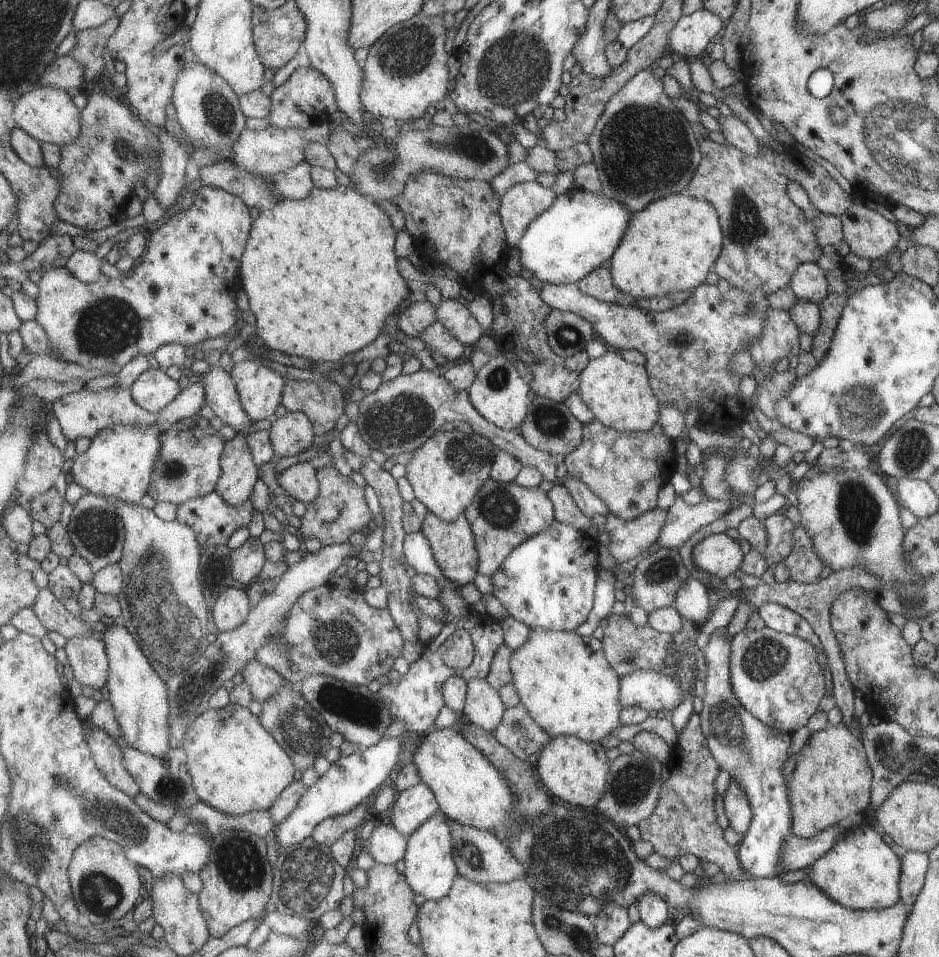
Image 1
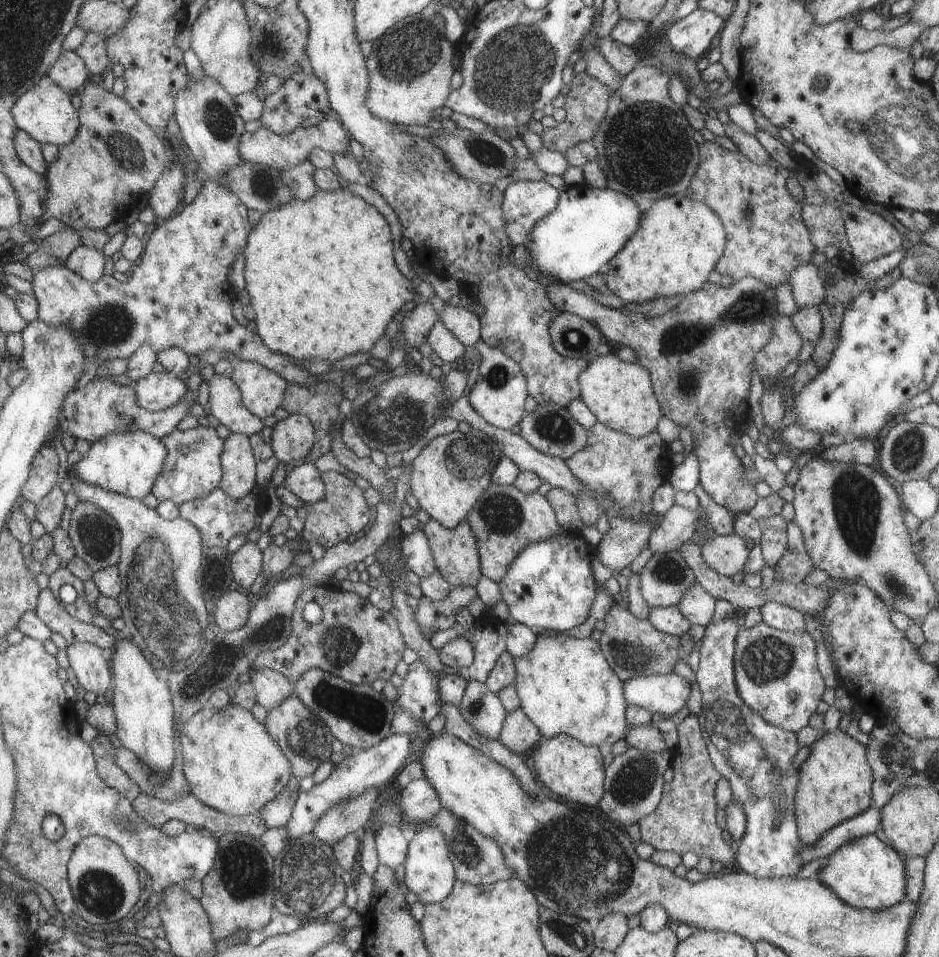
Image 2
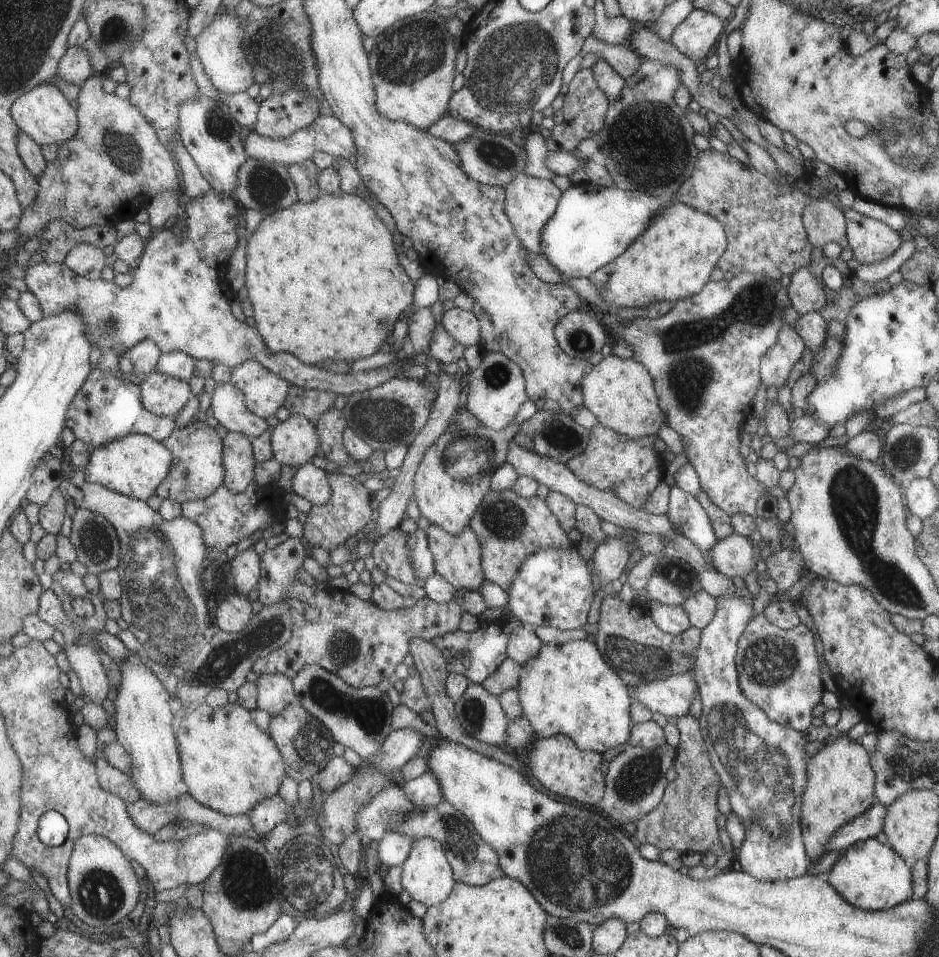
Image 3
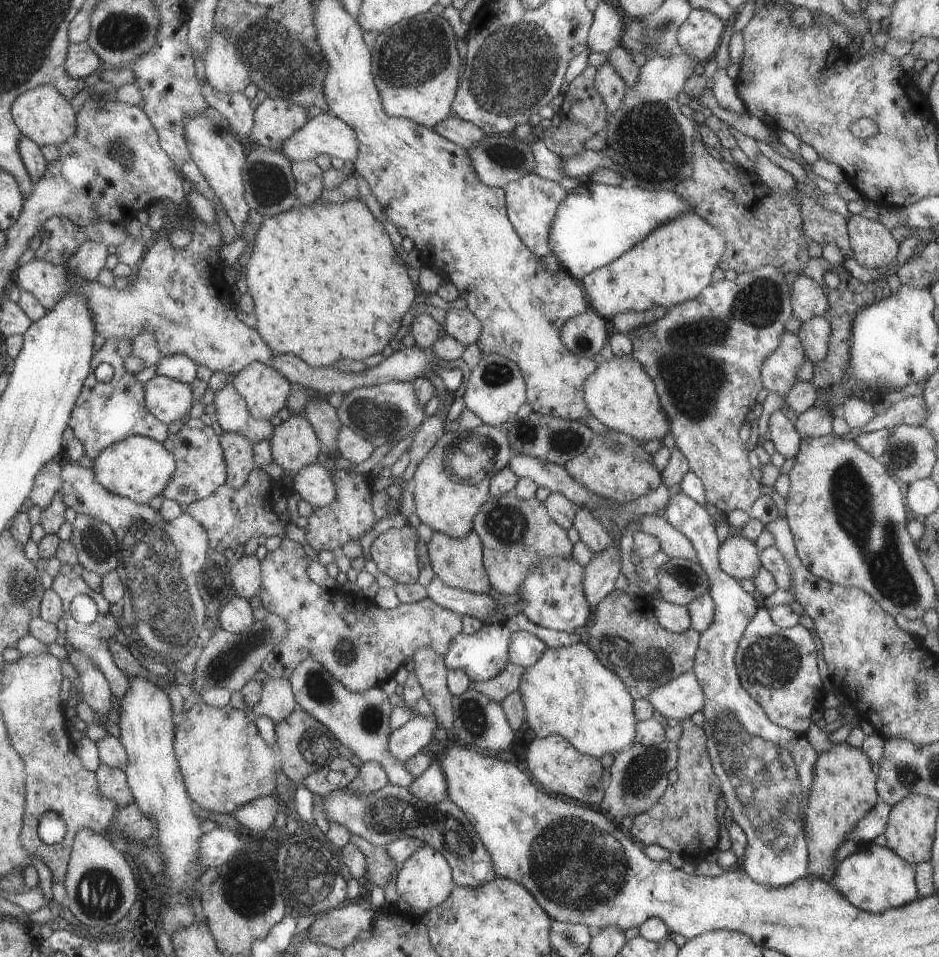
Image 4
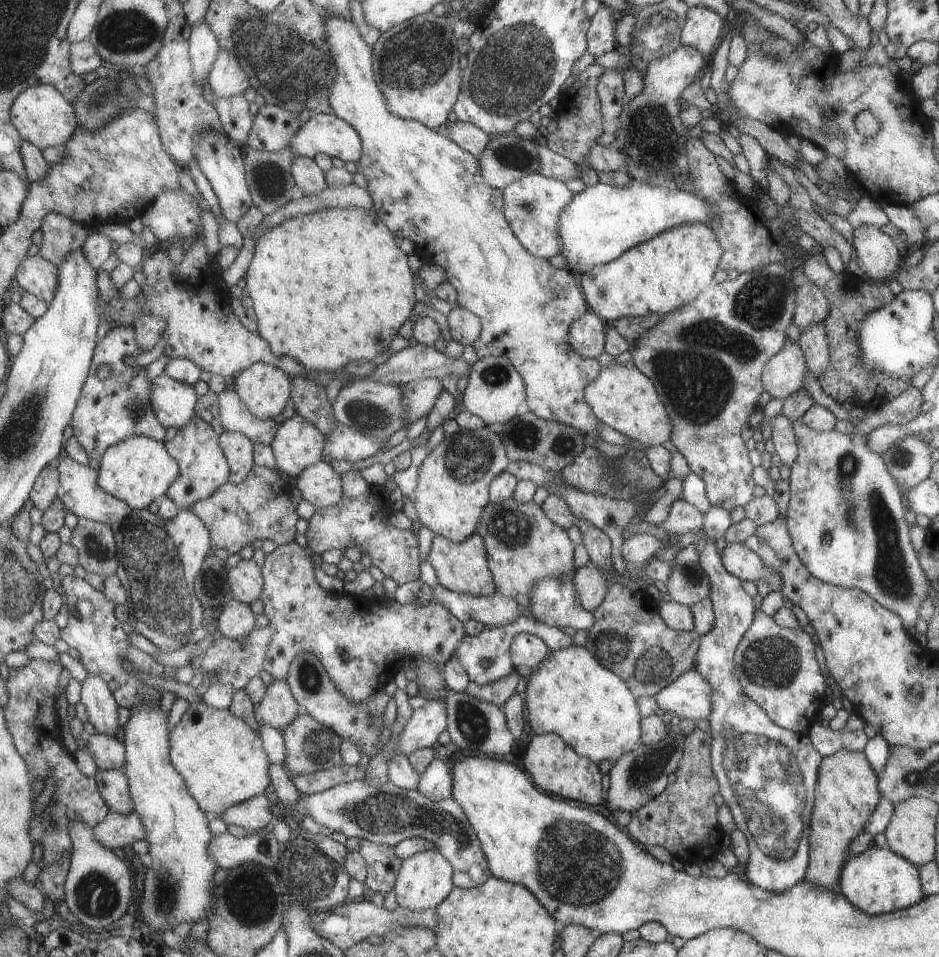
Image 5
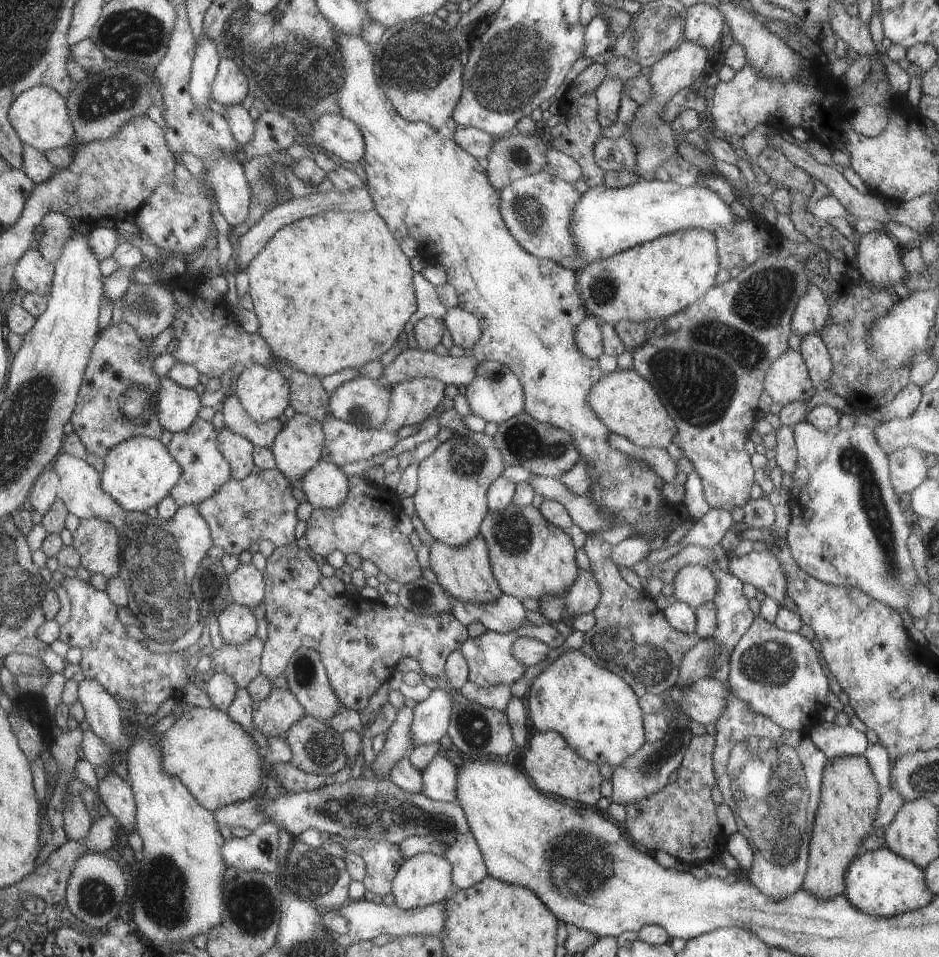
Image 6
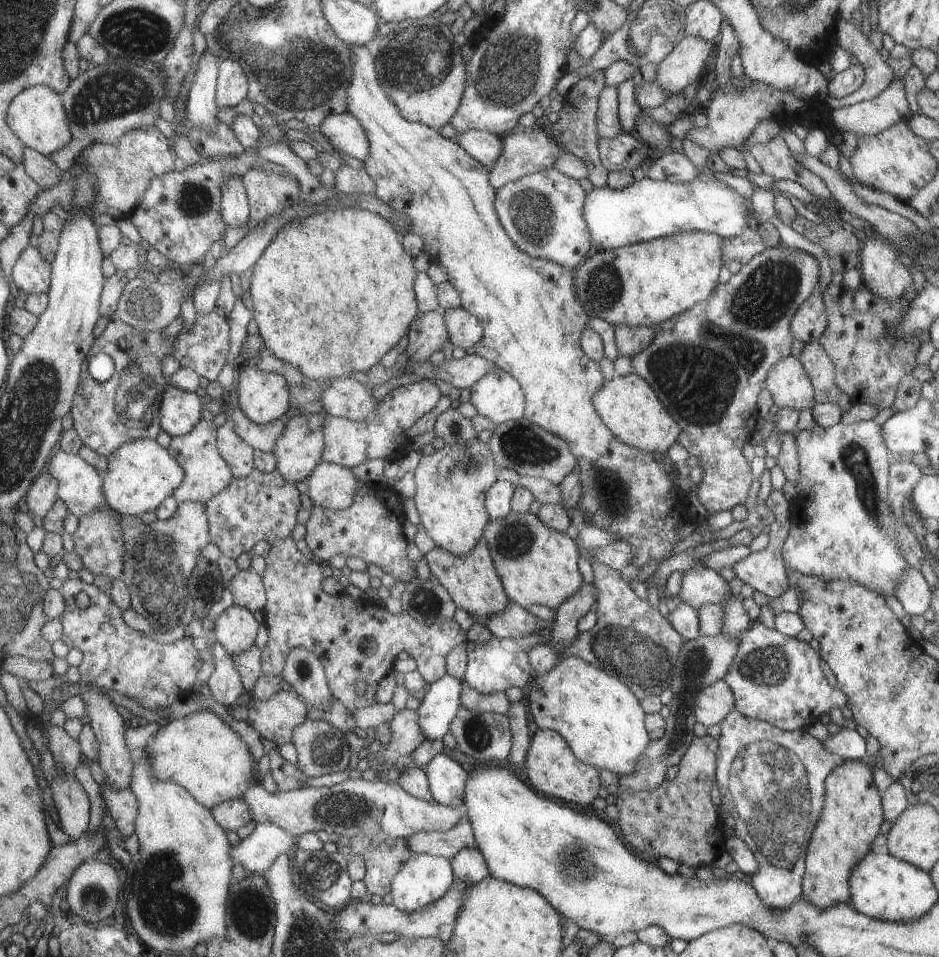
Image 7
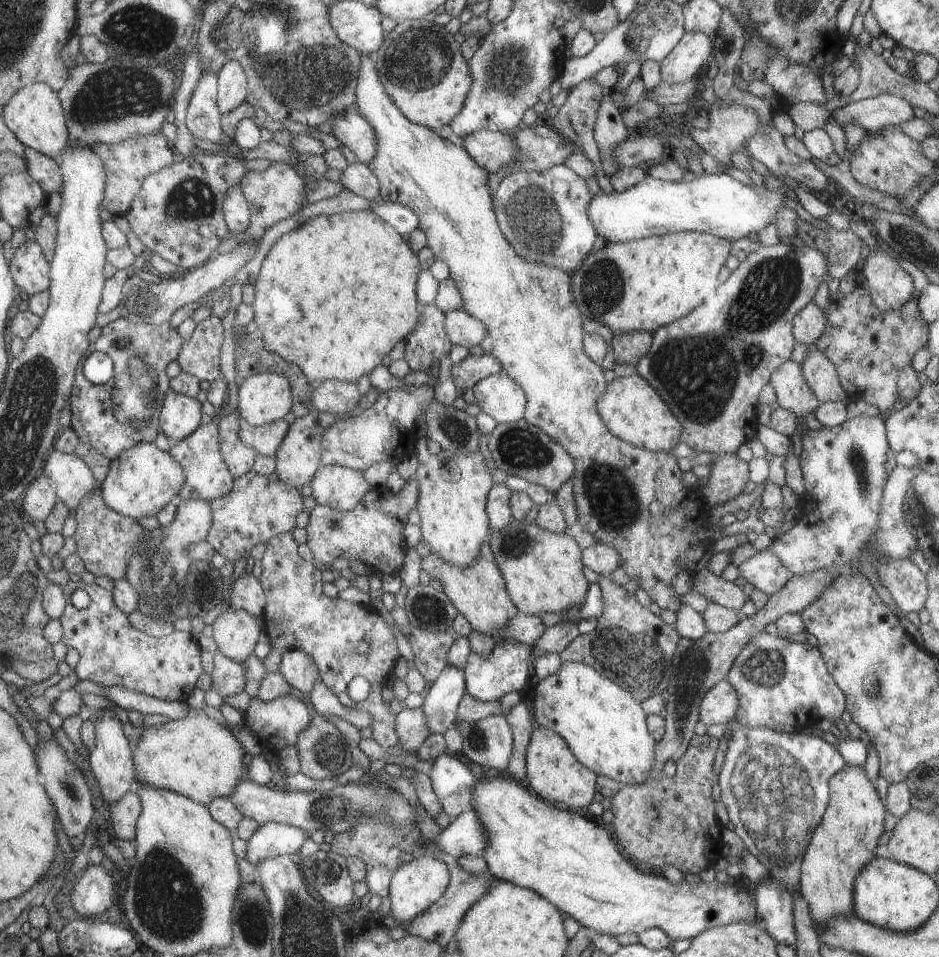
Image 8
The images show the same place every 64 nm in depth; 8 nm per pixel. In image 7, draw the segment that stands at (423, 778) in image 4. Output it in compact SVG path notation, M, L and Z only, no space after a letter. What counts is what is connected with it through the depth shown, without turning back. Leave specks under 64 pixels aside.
M439 753L422 771L427 778L429 792L434 802L451 808L463 807L463 786L467 780L467 772L456 761Z

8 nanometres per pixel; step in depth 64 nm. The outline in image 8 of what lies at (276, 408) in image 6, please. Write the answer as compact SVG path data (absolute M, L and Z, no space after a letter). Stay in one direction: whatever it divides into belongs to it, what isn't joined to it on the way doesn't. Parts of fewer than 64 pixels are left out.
M257 373L238 385L237 412L247 424L261 426L282 419L292 406L288 377Z

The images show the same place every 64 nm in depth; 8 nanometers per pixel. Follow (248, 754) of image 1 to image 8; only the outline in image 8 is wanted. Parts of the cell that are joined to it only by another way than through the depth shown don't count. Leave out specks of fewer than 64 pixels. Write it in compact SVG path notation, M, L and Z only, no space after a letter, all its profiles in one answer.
M201 710L192 711L177 720L153 719L150 727L148 721L141 738L131 747L136 782L151 788L177 792L205 806L213 798L227 798L241 782L237 782L237 778L243 774L241 748L237 754L237 742L231 732L221 728L218 722L213 722L213 718Z

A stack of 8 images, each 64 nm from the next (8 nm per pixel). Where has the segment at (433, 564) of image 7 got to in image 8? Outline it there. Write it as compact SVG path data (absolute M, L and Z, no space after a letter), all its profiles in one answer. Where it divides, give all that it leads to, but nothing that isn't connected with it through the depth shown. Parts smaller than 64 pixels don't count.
M488 542L481 544L477 558L469 566L452 566L441 560L441 556L429 552L421 559L420 569L441 582L445 596L467 622L466 630L475 630L483 636L493 634L496 639L495 632L499 632L515 616L517 610L508 595L508 589L505 588L504 577L501 576L500 567Z

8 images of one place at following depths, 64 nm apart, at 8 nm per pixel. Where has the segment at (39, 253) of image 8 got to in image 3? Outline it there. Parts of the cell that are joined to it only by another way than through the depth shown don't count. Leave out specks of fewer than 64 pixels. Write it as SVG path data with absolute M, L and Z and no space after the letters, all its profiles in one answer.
M211 188L205 195L192 198L185 204L185 236L175 238L170 231L172 221L157 230L144 246L139 265L131 274L133 281L126 288L119 288L113 281L91 281L76 274L66 263L31 264L25 270L24 282L28 291L39 298L46 317L70 307L80 311L88 322L92 344L97 344L101 352L114 347L126 354L137 342L149 338L162 354L180 351L193 360L206 360L211 366L221 364L231 370L256 361L289 385L344 397L399 376L401 364L412 365L414 356L407 348L385 366L351 374L331 373L315 365L302 364L291 354L268 351L258 330L235 320L229 310L229 302L223 302L227 295L234 294L225 277L225 266L237 242L233 228L240 211L236 206L234 198Z

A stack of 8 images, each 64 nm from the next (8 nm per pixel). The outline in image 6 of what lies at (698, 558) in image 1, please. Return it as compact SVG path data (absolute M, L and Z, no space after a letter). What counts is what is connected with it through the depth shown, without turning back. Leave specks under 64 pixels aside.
M769 548L729 558L727 570L745 584L762 590L778 604L785 597L787 581L784 572L781 572L781 564Z

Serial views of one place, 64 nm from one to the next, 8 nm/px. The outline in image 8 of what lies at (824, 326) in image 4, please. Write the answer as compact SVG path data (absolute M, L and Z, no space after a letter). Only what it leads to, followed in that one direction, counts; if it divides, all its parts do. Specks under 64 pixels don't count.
M811 346L801 366L809 388L820 403L827 400L842 400L849 402L846 392L837 380L837 373L833 364L823 356L816 347Z

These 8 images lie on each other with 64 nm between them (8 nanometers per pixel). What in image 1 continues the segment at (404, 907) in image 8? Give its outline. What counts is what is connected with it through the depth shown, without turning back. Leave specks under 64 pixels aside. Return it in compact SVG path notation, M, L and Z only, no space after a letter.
M443 812L431 814L406 840L403 876L414 894L423 896L425 901L440 900L446 896L457 878L455 858L452 856L452 842L449 837L449 818Z

